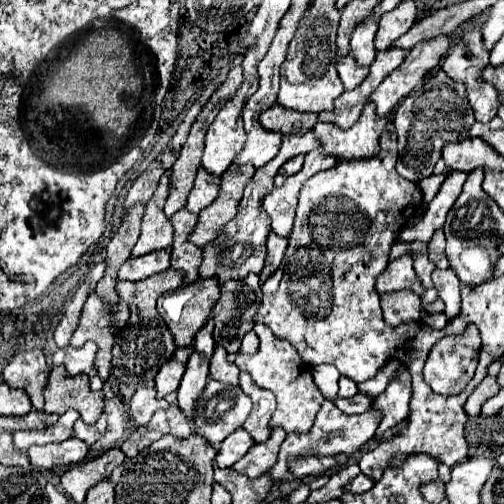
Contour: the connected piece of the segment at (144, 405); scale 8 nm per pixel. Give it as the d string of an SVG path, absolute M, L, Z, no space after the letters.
M147 387L137 389L133 399L131 399L131 405L129 405L131 417L133 417L133 421L137 425L145 425L153 417L155 411L167 409L167 407L169 407L169 403L165 399L157 399L155 397L155 389L153 387L151 389L147 389Z

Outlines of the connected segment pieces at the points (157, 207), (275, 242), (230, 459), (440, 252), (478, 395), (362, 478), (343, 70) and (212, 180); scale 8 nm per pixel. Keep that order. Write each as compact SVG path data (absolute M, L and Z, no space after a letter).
M163 175L159 189L155 191L155 195L147 203L147 209L145 209L145 215L141 221L141 237L131 253L133 257L171 247L173 227L171 227L171 221L163 213L163 205L165 205L167 195L169 195L169 175Z
M273 231L269 233L269 239L267 239L267 261L265 261L265 269L259 275L261 283L265 283L267 277L271 277L279 269L279 265L283 261L283 255L285 255L285 249L287 249L287 243L289 243L289 239L283 239L283 237L275 235Z
M237 429L233 431L219 447L219 453L215 457L215 463L219 469L229 469L233 463L237 463L251 447L255 445L255 441L251 439L251 435L245 429Z
M443 229L435 231L433 239L429 241L429 259L439 269L449 269L449 263L447 263L447 257L445 257L445 235L443 235Z
M487 375L487 377L477 385L477 389L469 395L469 399L467 399L467 403L465 403L465 411L467 411L471 417L479 415L483 403L485 403L487 399L491 399L491 395L493 395L495 391L499 391L497 377Z
M357 475L351 483L347 483L345 485L345 491L349 491L349 493L365 493L365 491L369 491L373 487L373 481L371 479L367 479L367 475Z
M351 55L339 57L337 71L339 71L339 77L341 77L345 89L355 89L369 75L369 67L355 65L355 57L351 57Z
M199 167L195 185L189 193L189 201L187 201L185 209L189 209L191 213L199 213L205 207L209 207L209 203L213 203L219 195L219 183L221 183L221 179L217 175L211 175L203 167Z

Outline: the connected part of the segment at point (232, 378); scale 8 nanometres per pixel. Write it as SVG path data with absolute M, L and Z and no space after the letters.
M217 347L213 357L211 357L211 379L219 381L219 383L227 383L227 385L237 385L239 381L239 369L237 365L227 361L227 351L223 351L223 347Z

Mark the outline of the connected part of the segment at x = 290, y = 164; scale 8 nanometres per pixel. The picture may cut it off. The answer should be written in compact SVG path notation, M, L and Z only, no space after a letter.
M293 157L293 159L289 159L289 161L279 169L279 175L281 175L281 177L295 175L301 167L303 167L303 157Z

